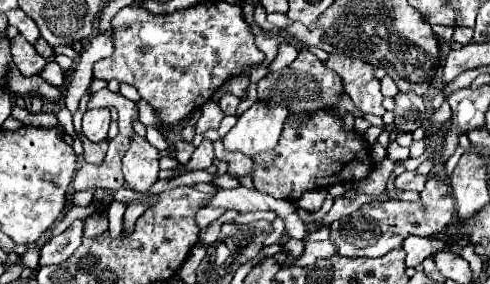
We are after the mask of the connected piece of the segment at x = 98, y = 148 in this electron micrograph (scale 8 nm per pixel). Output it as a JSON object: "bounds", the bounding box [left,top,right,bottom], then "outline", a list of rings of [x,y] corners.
{"bounds":[78,135,108,165],"outline":[[[78,135],[78,139],[82,141],[82,145],[84,145],[84,161],[86,163],[94,163],[94,165],[100,165],[102,161],[104,161],[104,155],[106,155],[106,151],[108,151],[108,141],[104,139],[104,143],[92,143],[92,141],[88,141],[84,135]]]}

